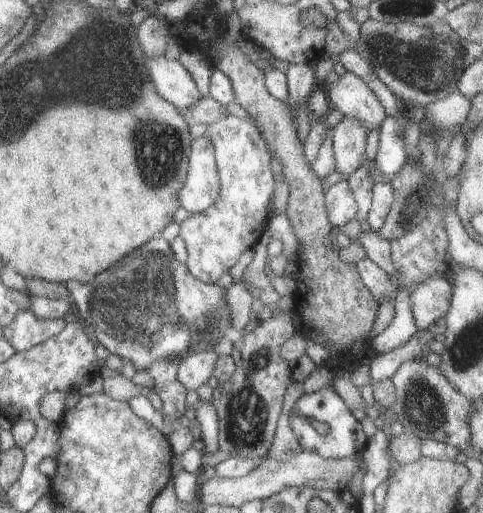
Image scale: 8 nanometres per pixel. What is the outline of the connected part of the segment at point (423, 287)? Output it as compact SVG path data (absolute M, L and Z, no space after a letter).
M432 275L409 293L409 308L414 325L426 330L430 323L442 318L449 308L452 288L448 275Z

